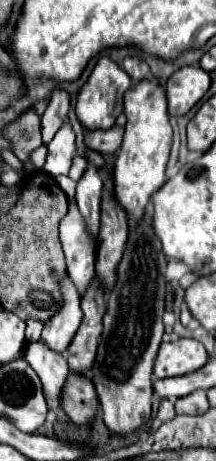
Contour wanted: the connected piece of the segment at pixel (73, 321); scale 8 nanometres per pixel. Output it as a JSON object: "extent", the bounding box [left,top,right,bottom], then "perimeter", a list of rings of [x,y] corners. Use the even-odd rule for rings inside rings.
{"extent":[41,277,81,353],"perimeter":[[[63,277],[61,281],[61,291],[65,297],[65,305],[61,307],[61,313],[57,313],[57,317],[51,317],[41,333],[41,343],[45,343],[49,349],[63,353],[71,339],[75,337],[79,323],[81,323],[81,309],[79,309],[79,297],[77,291],[73,289],[73,283],[69,281],[69,277]]]}

